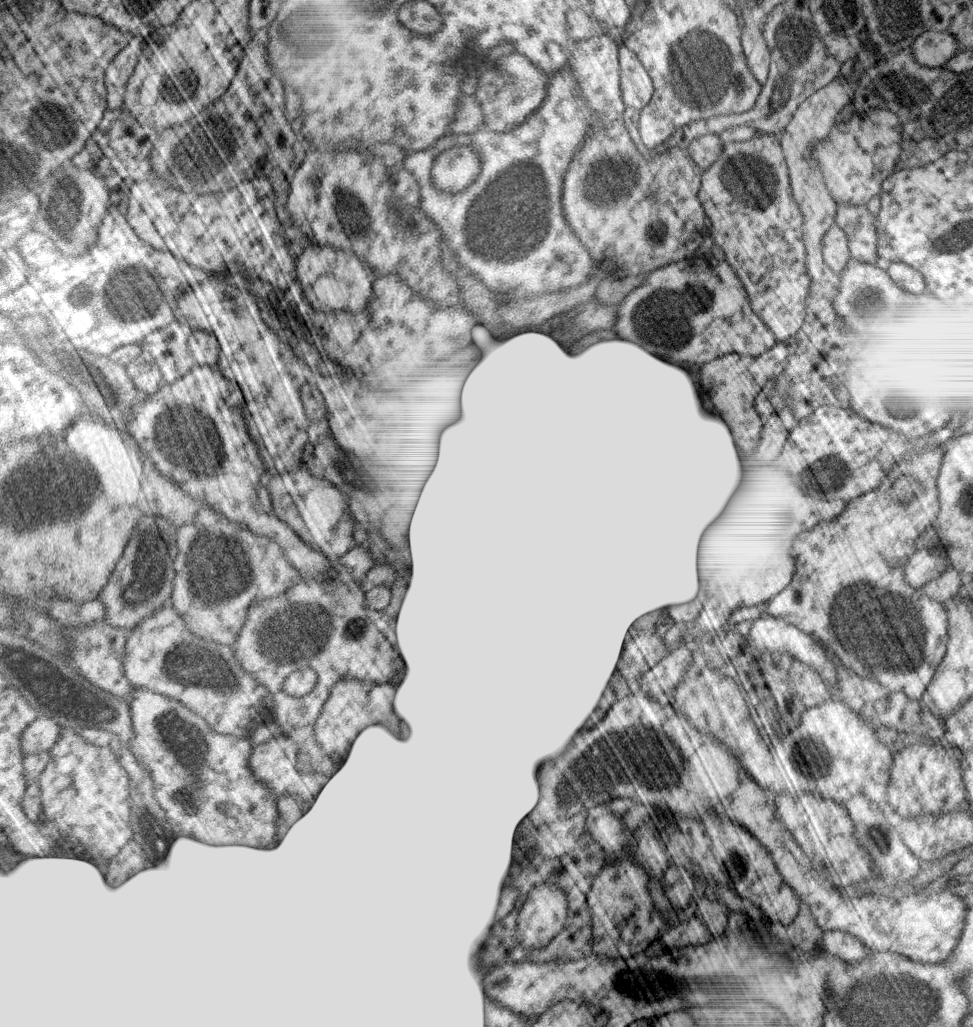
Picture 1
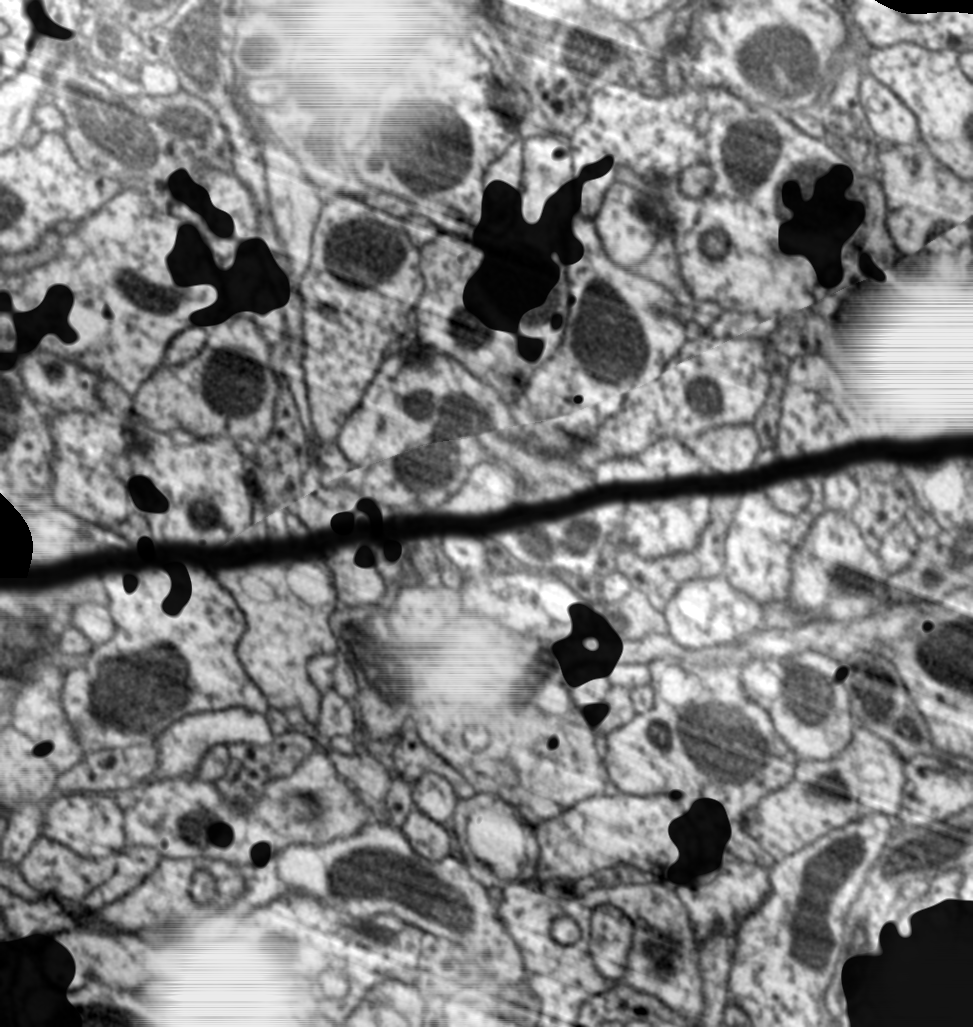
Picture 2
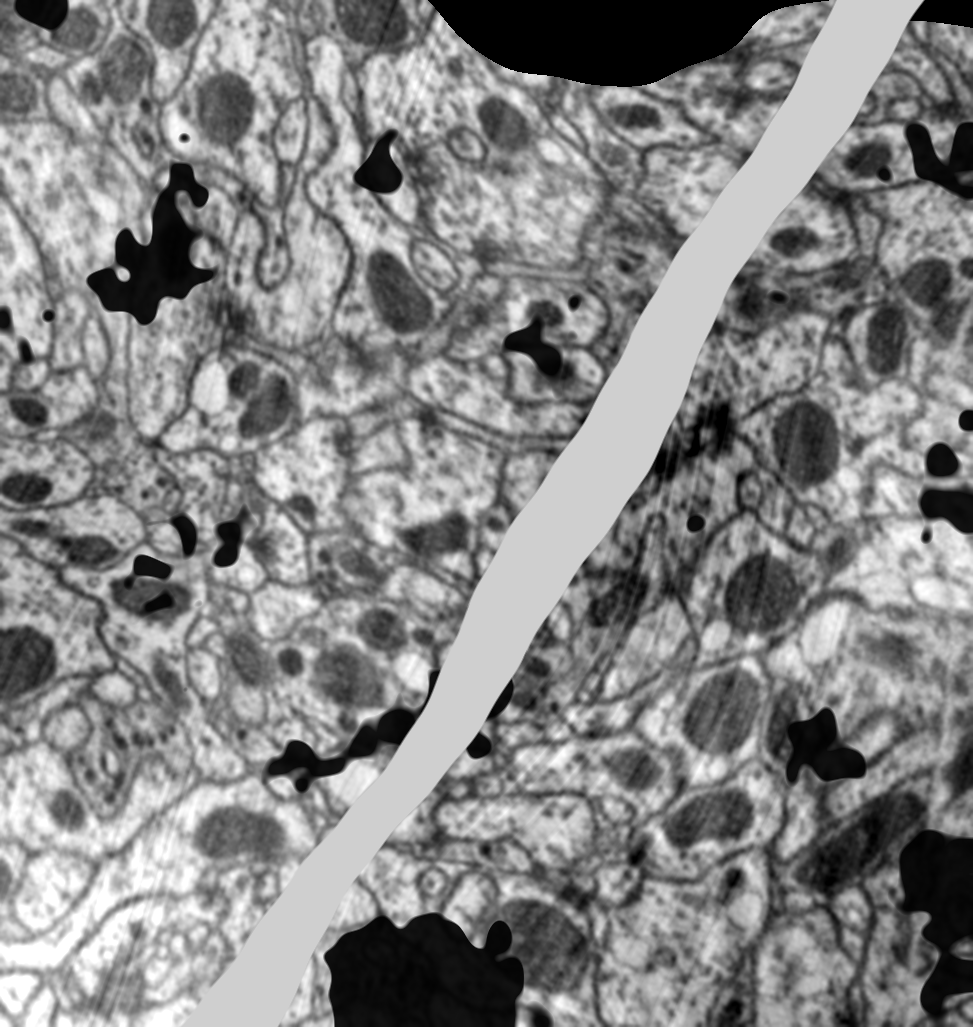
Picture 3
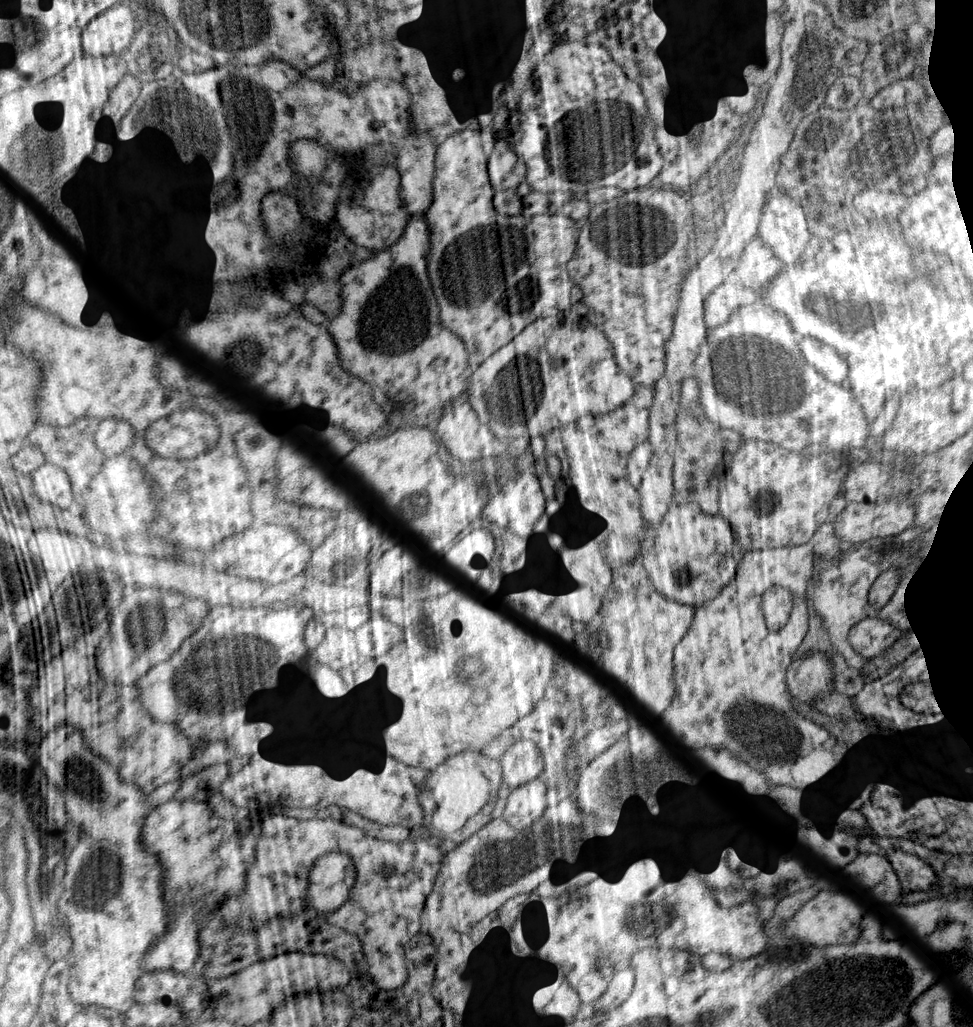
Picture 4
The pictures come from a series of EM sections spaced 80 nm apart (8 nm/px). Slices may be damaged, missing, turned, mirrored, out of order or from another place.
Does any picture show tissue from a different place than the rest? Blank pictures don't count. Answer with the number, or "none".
none

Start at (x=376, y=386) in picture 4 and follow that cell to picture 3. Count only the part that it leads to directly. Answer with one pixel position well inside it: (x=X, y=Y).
(x=384, y=304)

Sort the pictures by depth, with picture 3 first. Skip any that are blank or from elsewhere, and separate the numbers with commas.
3, 1, 2, 4

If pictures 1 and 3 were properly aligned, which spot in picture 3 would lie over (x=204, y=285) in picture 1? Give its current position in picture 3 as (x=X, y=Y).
(x=748, y=432)

